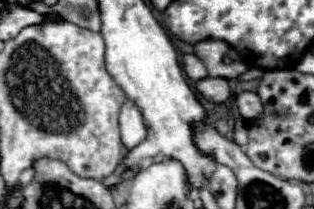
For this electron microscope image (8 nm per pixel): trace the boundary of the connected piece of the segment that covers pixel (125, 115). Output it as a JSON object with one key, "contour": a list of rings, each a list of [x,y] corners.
{"contour":[[[126,101],[118,113],[118,125],[120,125],[120,139],[126,149],[134,149],[138,143],[146,137],[146,125],[138,111],[138,107],[132,101]]]}

